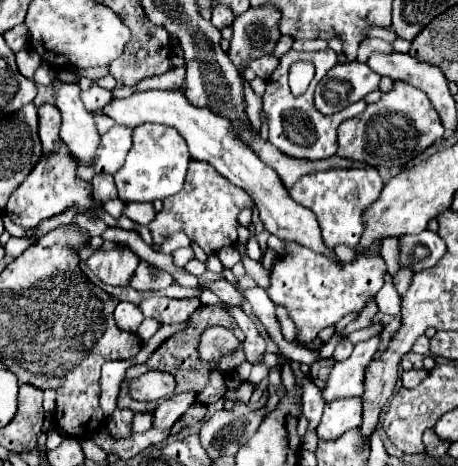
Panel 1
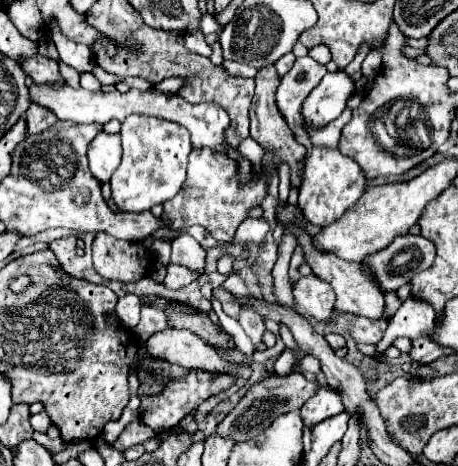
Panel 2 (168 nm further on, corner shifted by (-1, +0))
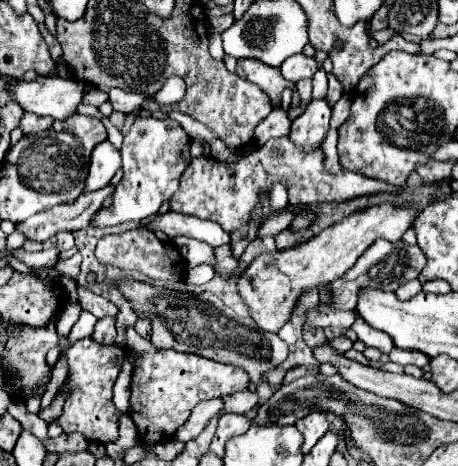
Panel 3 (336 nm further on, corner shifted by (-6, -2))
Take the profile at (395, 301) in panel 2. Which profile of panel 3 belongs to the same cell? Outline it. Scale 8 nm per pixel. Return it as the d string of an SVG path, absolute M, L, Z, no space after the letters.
M415 279L408 281L404 285L400 286L395 291L395 294L400 300L405 301L417 295L421 290L422 290L421 283L419 282L418 279Z

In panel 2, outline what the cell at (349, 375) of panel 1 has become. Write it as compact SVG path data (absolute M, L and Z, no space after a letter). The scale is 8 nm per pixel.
M319 388L319 392L301 408L301 420L305 428L313 428L319 422L341 412L343 412L343 404L339 394L331 388Z

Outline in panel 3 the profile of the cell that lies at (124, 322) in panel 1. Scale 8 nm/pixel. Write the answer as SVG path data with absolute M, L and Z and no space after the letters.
M124 302L124 304L120 306L120 314L118 314L118 318L116 318L116 330L118 330L116 344L118 344L118 346L122 346L122 348L126 346L126 342L124 342L124 328L126 328L126 326L134 326L136 320L138 320L138 316L136 316L136 312L132 310L130 302Z

